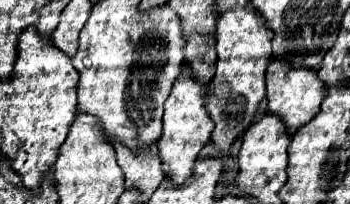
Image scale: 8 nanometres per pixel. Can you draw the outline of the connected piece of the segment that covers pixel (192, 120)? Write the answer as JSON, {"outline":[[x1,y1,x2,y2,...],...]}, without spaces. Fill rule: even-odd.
{"outline":[[183,66,171,96,165,102,163,136,157,142,163,176,167,176,173,184,183,184,189,176,193,176,193,166,195,166,197,154,209,142,209,136,211,136,213,126,215,126,213,120,207,116,207,110,205,110,207,86,191,80,189,72,191,72,191,68]]}

